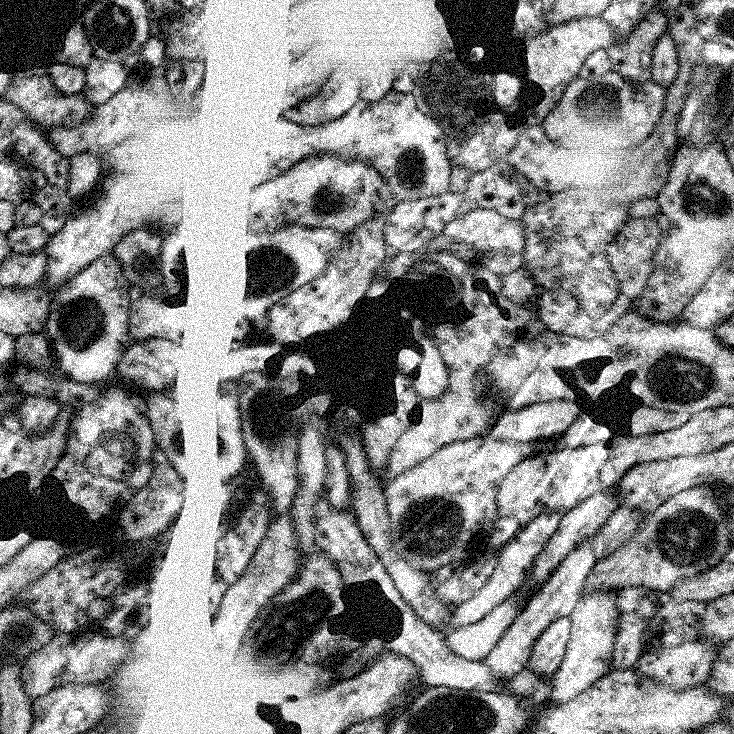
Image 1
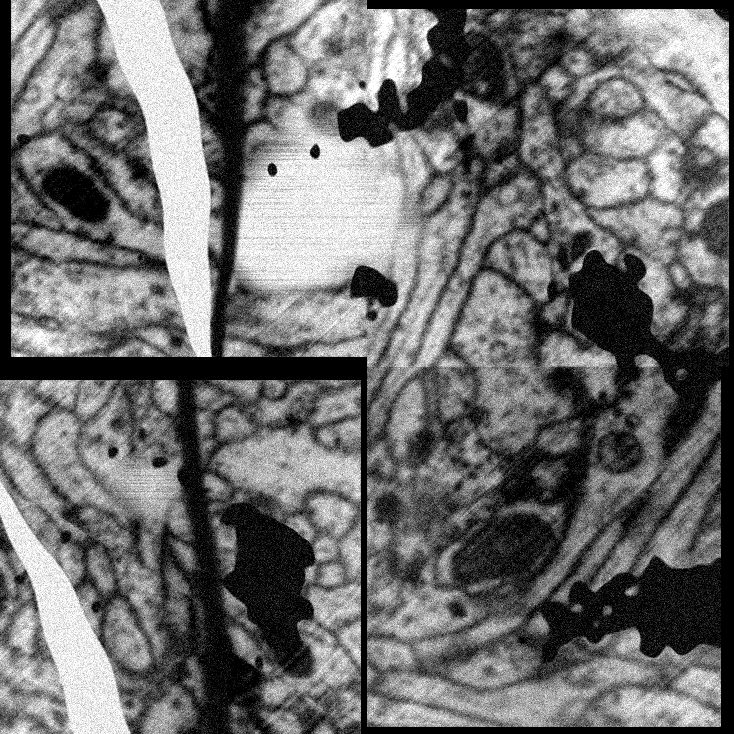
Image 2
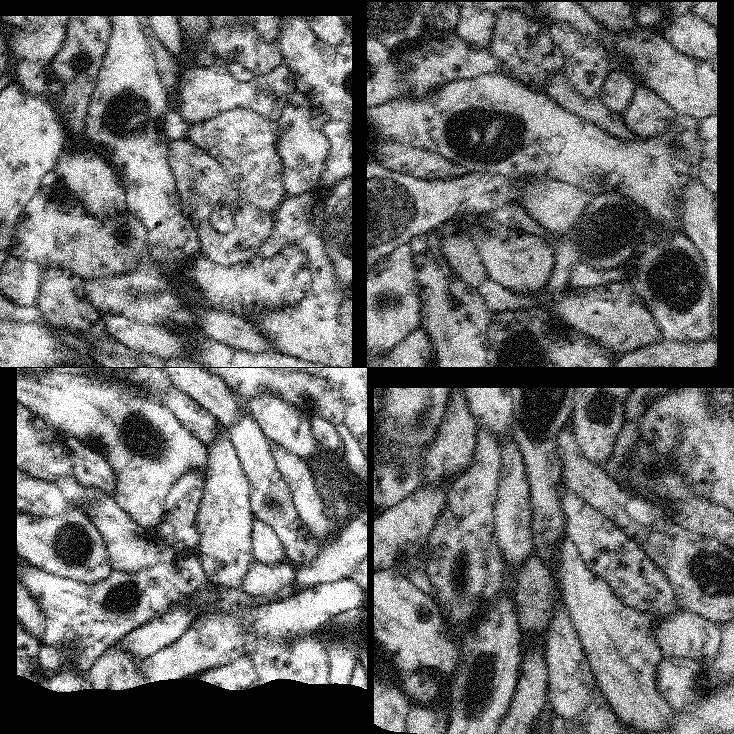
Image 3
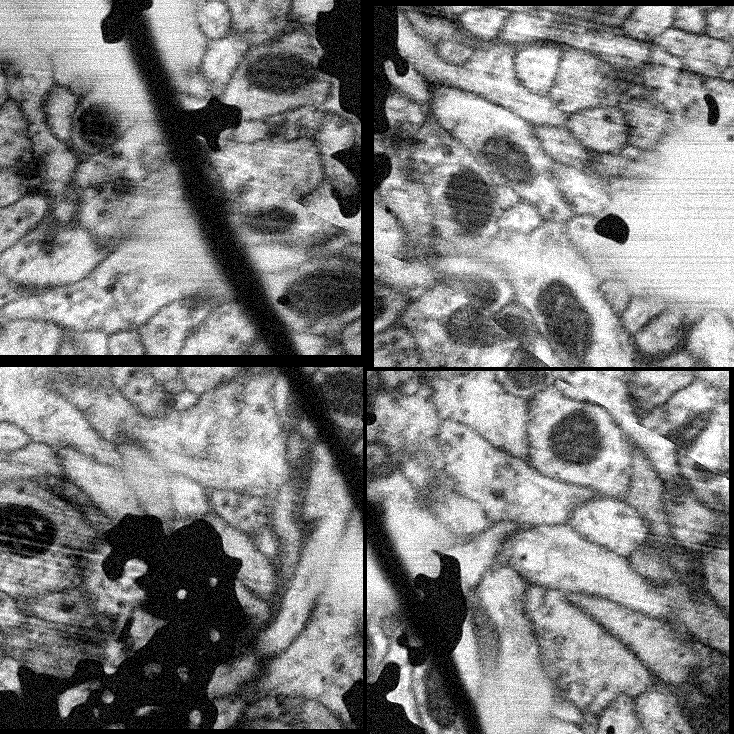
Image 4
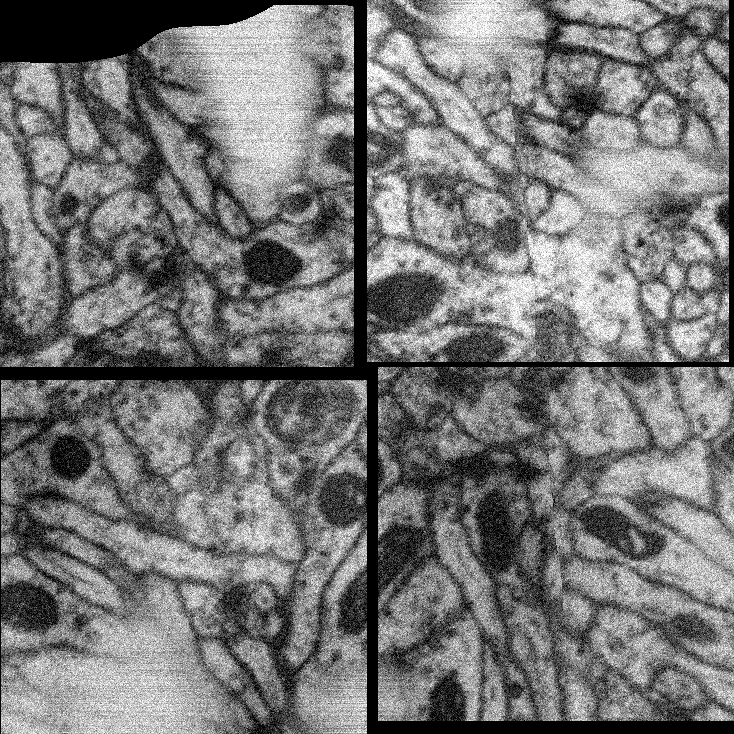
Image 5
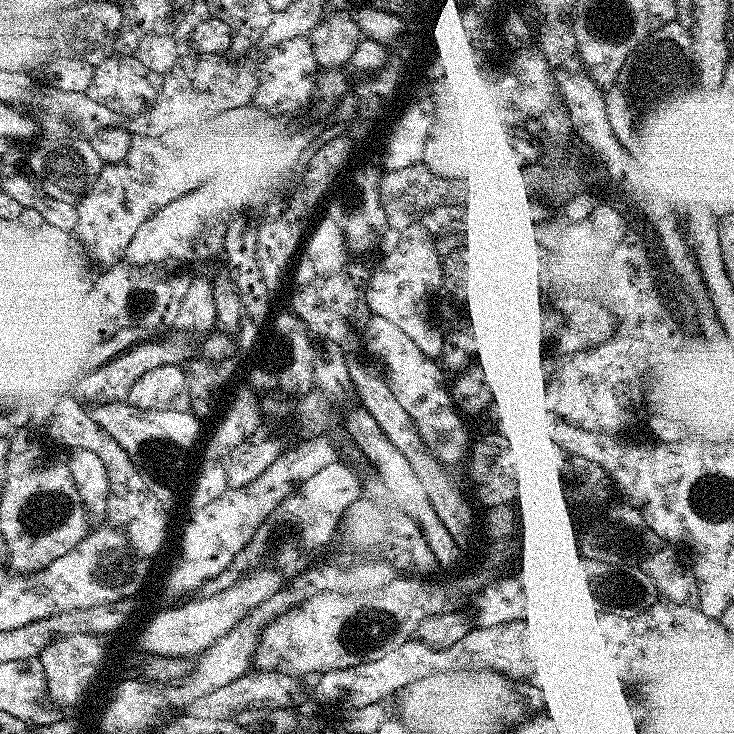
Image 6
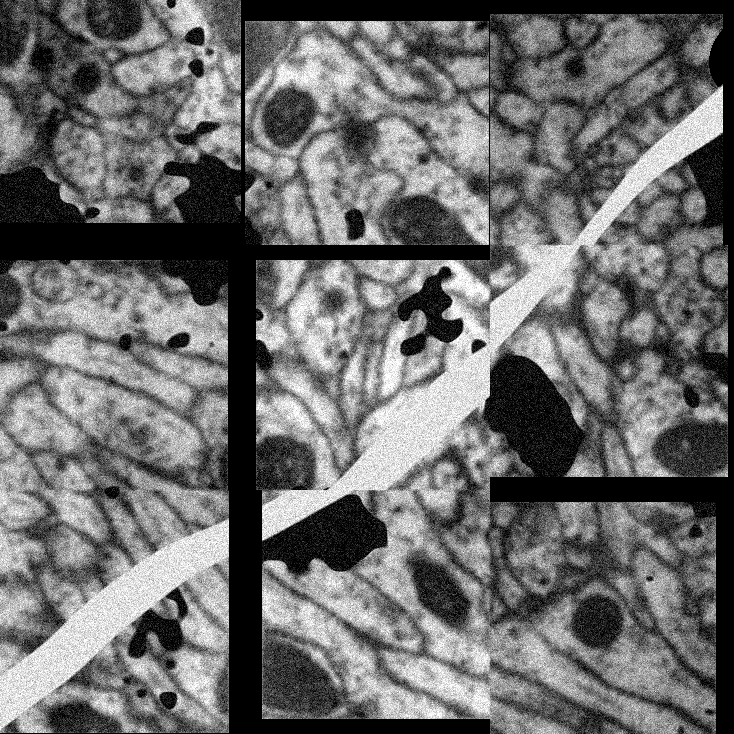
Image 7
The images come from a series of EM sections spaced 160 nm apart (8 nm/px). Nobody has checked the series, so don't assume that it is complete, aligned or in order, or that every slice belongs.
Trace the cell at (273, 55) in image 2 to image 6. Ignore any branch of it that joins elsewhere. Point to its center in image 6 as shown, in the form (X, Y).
(88, 473)

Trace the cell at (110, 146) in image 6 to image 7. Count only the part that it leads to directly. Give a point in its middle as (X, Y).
(517, 111)

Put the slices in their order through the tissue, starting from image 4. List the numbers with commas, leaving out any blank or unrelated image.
4, 5, 3, 1, 7, 6, 2

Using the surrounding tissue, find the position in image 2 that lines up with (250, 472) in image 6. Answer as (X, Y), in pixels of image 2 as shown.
(98, 122)

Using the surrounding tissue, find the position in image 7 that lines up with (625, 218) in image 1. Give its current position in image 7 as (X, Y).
(81, 120)

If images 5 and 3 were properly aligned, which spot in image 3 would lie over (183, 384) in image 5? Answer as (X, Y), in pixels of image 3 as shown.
(241, 179)

